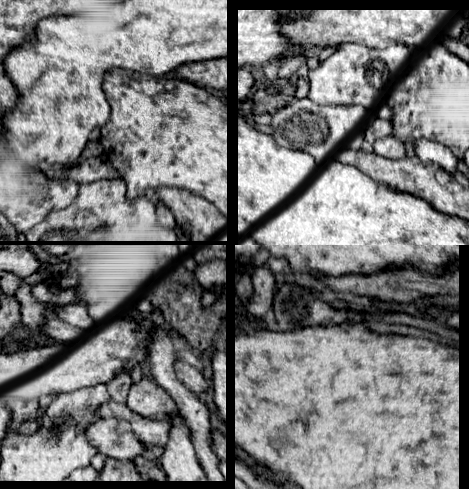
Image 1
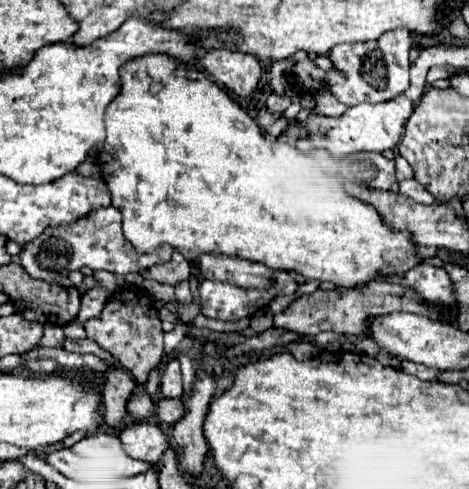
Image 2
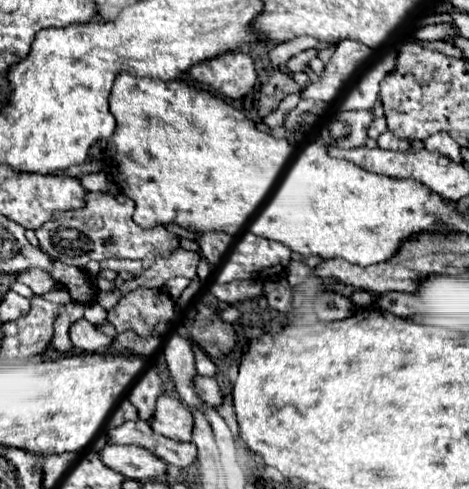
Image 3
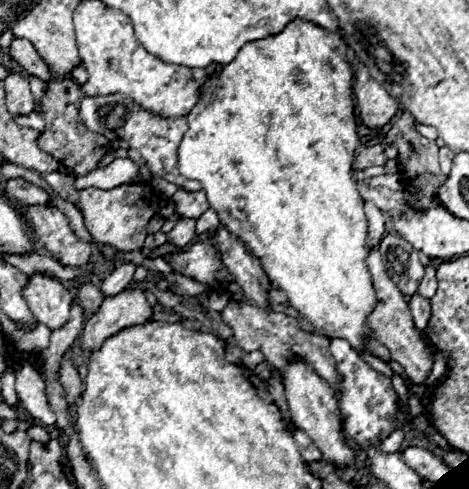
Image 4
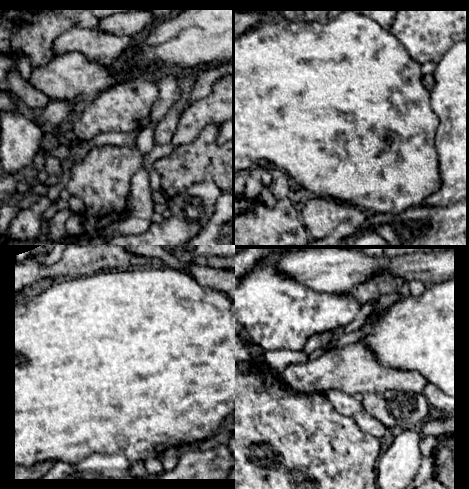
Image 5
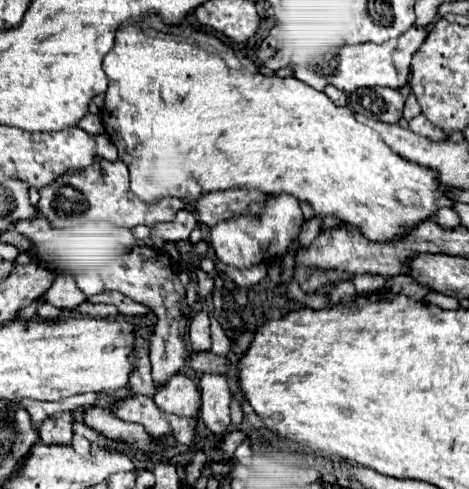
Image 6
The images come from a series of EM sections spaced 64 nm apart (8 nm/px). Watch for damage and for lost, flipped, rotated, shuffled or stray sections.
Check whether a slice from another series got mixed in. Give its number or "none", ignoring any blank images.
none

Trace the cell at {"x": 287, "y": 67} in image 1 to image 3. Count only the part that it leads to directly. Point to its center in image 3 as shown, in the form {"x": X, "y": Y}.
{"x": 298, "y": 63}

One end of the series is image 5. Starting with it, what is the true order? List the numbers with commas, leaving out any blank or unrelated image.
5, 4, 2, 6, 3, 1

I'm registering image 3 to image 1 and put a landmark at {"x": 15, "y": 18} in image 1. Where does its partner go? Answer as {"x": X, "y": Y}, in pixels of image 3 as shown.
{"x": 28, "y": 28}

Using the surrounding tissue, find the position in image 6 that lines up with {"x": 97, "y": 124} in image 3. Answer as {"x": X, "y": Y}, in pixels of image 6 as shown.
{"x": 93, "y": 81}

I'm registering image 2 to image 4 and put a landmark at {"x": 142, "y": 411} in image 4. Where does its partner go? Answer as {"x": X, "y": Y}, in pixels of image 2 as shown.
{"x": 278, "y": 455}

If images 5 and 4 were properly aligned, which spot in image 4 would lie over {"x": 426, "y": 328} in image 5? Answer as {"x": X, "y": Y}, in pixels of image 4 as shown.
{"x": 317, "y": 270}

